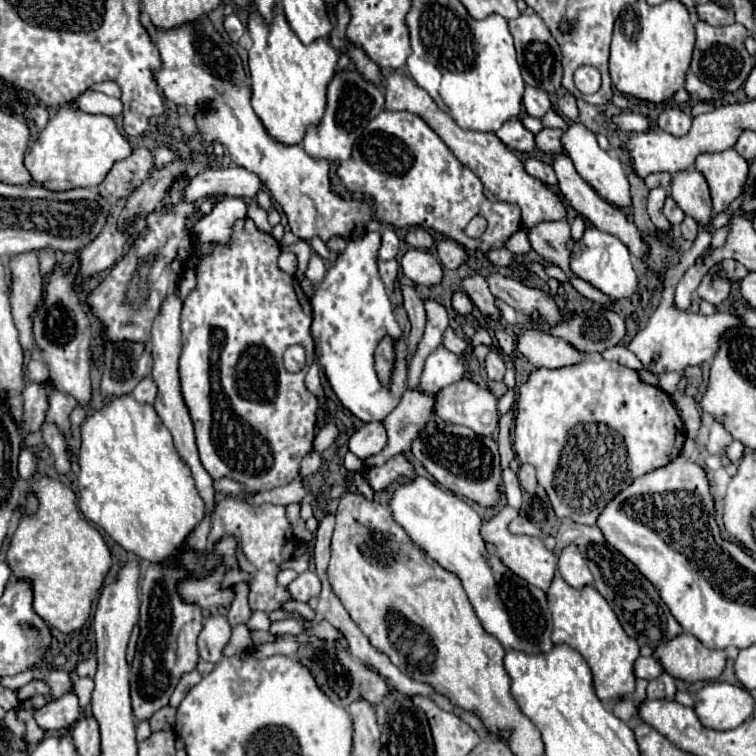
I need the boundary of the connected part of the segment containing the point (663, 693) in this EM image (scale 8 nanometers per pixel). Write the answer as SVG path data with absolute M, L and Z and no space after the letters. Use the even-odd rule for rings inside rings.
M663 672L661 676L657 676L655 680L649 682L647 686L647 698L653 700L653 698L667 698L667 700L675 700L675 678L669 676L667 672Z

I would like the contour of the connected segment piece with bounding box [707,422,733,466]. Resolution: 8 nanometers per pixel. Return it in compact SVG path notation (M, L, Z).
M713 422L711 434L709 434L709 442L707 442L707 452L721 456L721 464L723 466L729 466L731 464L731 460L727 458L727 448L729 448L731 442L733 442L731 434L721 424Z

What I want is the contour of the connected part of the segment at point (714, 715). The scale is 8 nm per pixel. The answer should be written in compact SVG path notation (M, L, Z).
M709 682L695 694L695 714L701 726L711 730L731 730L745 722L755 708L753 696L725 682Z

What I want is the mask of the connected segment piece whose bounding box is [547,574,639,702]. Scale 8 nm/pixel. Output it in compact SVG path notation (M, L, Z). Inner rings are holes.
M559 574L553 578L547 590L549 610L553 616L553 642L569 644L575 648L583 660L589 664L593 672L593 688L601 702L615 702L617 696L633 694L635 690L635 674L633 664L639 656L639 646L625 634L609 604L593 586L583 586L581 590L569 586Z

